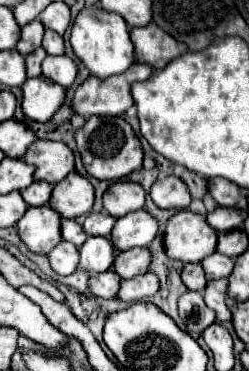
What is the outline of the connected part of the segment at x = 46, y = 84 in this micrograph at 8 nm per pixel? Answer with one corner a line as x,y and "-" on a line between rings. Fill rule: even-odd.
45,76
29,78
23,84
23,112
27,118
37,122
47,122
65,102
65,88
47,80

